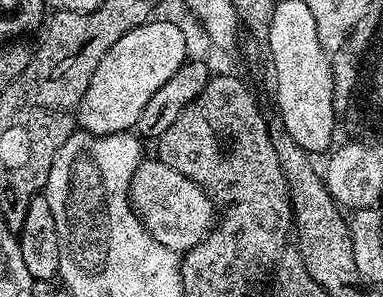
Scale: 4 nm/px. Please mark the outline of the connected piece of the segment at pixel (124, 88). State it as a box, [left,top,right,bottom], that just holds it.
[78,17,189,135]

